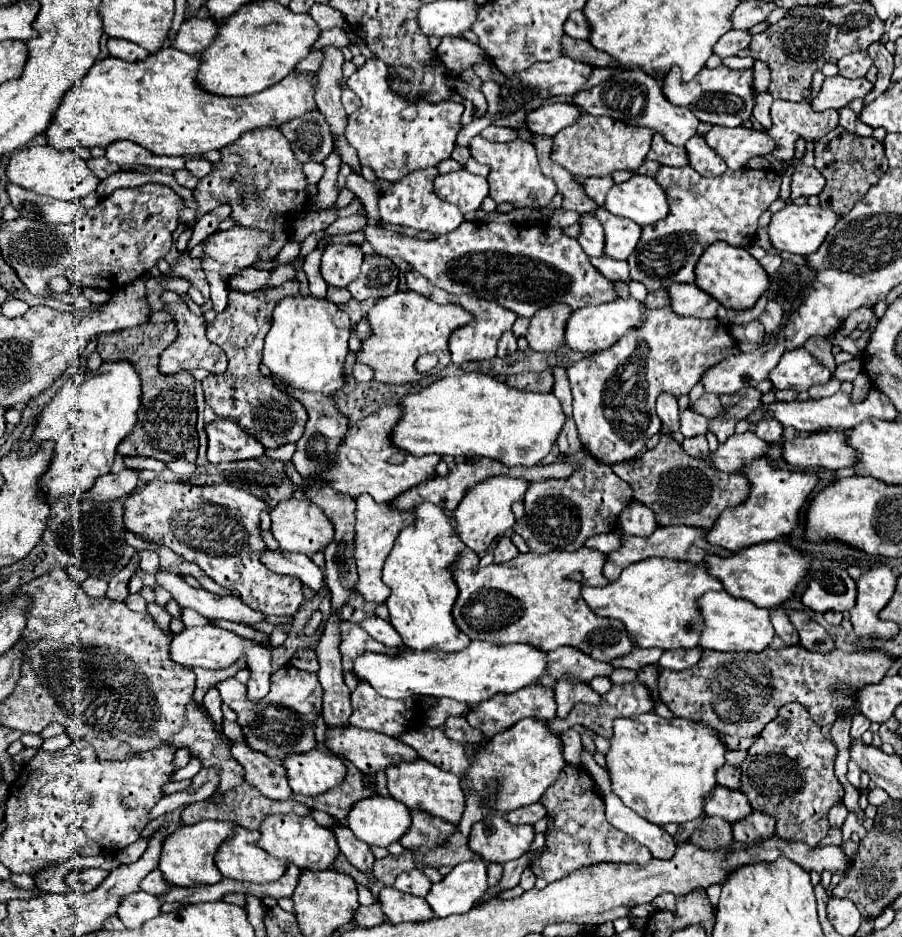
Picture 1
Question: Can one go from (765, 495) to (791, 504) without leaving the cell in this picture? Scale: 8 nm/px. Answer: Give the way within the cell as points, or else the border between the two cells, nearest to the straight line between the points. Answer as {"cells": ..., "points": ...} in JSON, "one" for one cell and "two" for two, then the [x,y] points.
{"cells":"one","points":[[781,500]]}

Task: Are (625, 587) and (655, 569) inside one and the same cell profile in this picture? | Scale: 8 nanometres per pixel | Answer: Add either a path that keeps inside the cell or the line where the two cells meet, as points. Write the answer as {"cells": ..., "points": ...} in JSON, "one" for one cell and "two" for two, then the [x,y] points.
{"cells":"one","points":[[638,578]]}

